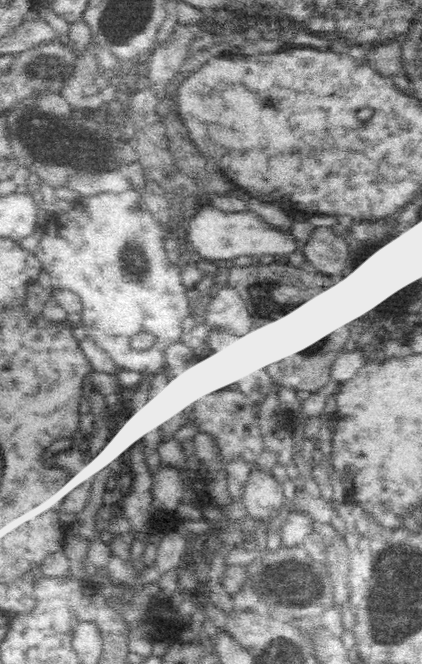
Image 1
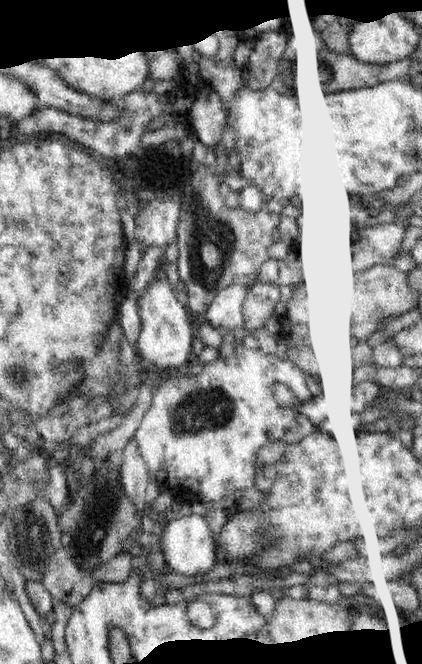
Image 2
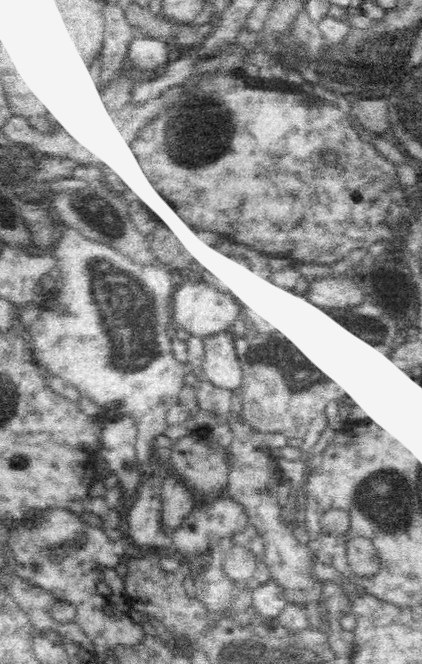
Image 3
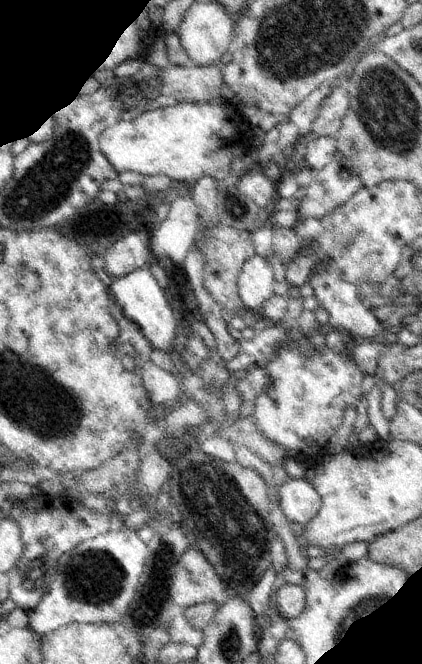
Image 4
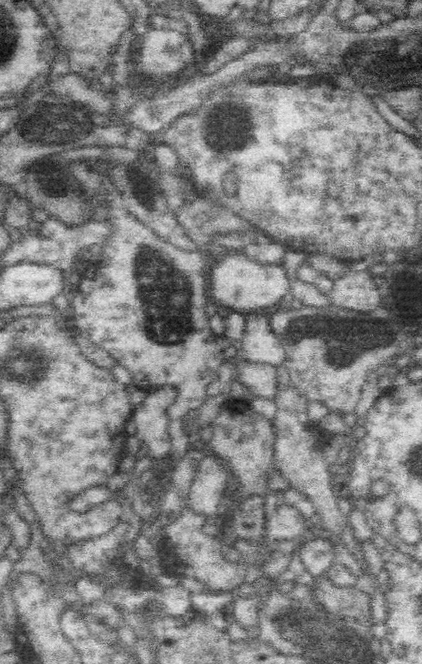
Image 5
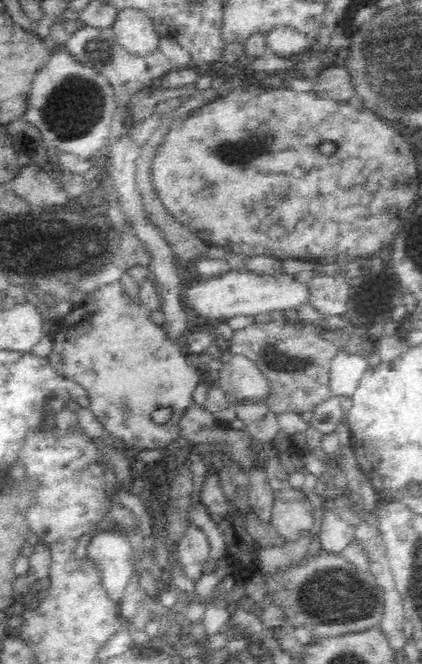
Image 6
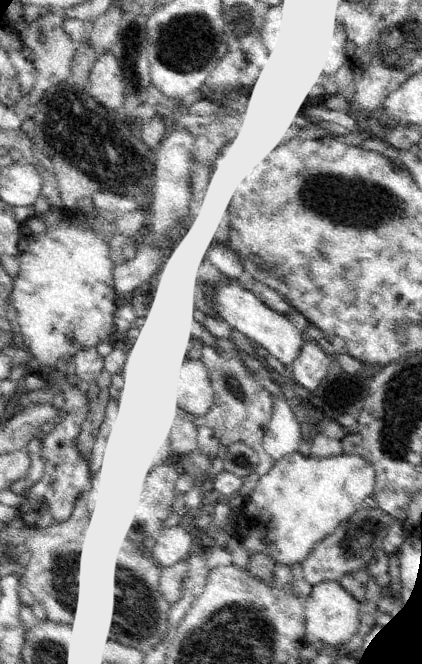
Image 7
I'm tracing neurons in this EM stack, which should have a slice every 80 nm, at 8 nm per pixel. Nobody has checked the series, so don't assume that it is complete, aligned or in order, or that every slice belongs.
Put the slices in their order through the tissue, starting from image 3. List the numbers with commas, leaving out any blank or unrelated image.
3, 5, 2, 1, 6, 7, 4

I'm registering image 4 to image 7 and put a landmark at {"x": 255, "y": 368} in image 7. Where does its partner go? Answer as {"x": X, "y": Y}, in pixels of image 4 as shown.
{"x": 183, "y": 281}

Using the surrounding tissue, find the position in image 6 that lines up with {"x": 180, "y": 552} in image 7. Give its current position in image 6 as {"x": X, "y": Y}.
{"x": 343, "y": 523}

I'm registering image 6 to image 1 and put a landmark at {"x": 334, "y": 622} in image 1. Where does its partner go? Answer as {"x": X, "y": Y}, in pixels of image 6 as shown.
{"x": 390, "y": 628}

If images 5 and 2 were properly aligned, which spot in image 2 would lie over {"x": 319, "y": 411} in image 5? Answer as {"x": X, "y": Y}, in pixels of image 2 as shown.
{"x": 275, "y": 245}

